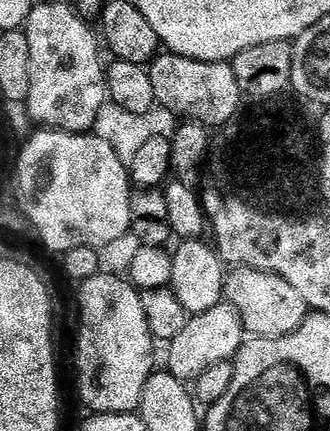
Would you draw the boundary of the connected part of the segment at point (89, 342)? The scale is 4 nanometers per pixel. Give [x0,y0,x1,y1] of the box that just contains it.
[76,272,154,415]

